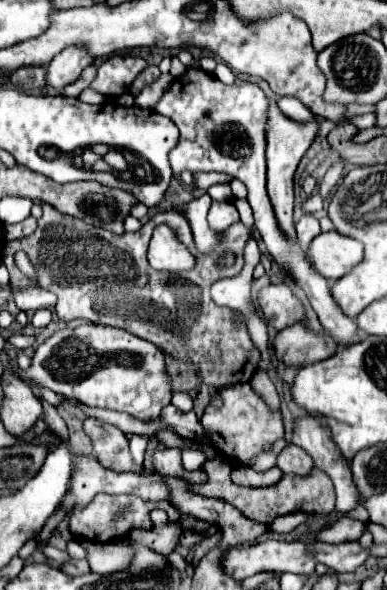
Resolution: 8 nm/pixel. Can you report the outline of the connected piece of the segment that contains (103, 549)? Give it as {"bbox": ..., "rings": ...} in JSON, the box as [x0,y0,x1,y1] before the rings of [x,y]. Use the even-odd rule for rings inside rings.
{"bbox":[87,544,133,574],"rings":[[[91,544],[87,548],[87,560],[93,572],[97,574],[109,574],[119,572],[121,568],[129,568],[133,560],[133,550],[129,544]]]}

